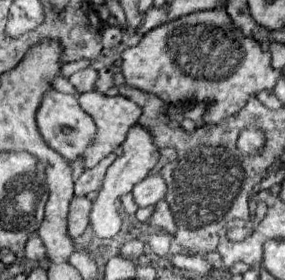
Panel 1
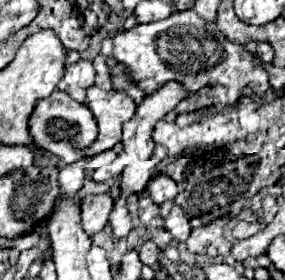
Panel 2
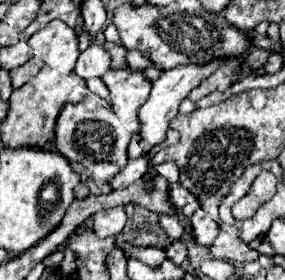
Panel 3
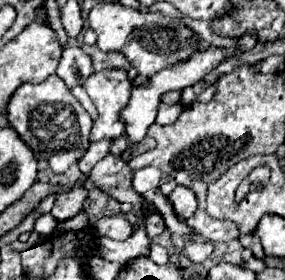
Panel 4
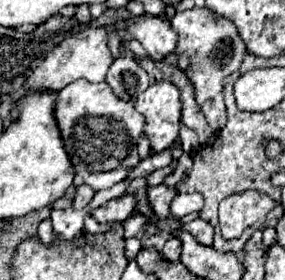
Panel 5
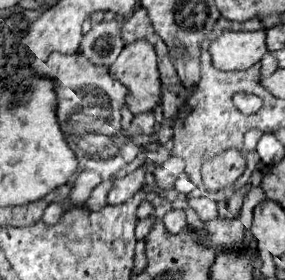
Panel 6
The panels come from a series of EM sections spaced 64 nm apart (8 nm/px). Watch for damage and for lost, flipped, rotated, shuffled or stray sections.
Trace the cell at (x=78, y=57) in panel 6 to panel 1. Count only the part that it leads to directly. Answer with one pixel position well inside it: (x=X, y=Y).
(x=62, y=123)

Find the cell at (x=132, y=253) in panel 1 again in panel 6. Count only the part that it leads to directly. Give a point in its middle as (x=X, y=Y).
(x=176, y=220)

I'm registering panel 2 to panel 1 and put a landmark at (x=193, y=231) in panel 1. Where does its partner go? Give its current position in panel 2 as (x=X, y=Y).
(x=202, y=234)

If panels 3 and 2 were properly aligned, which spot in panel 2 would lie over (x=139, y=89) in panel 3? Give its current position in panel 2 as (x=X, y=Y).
(x=129, y=101)

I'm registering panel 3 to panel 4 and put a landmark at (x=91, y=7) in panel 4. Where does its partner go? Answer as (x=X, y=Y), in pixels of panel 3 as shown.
(x=112, y=1)

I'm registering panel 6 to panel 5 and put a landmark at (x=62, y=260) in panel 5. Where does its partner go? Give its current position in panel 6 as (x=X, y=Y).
(x=72, y=250)

